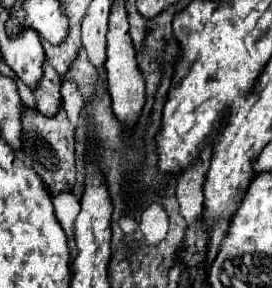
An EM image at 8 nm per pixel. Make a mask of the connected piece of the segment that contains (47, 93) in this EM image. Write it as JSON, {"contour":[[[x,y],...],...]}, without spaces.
{"contour":[[[45,60],[45,72],[41,76],[41,84],[39,84],[37,90],[33,90],[33,96],[37,100],[37,108],[45,116],[53,116],[61,106],[59,80],[61,80],[61,76],[53,70],[49,60]]]}

